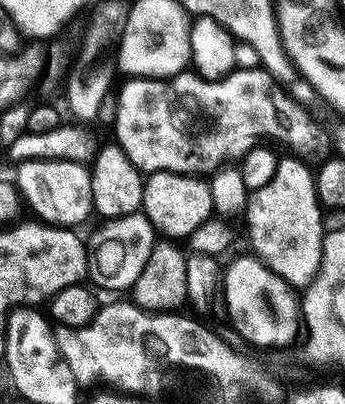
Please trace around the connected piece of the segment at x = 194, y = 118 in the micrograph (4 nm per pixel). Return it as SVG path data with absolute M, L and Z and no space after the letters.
M259 66L240 68L229 72L222 80L206 80L193 70L185 70L169 80L126 78L118 92L118 113L114 116L116 143L143 174L151 172L185 172L187 174L213 174L232 156L240 158L248 150L259 147L260 142L279 140L287 144L291 153L310 158L324 140L324 132L309 117L271 72Z

